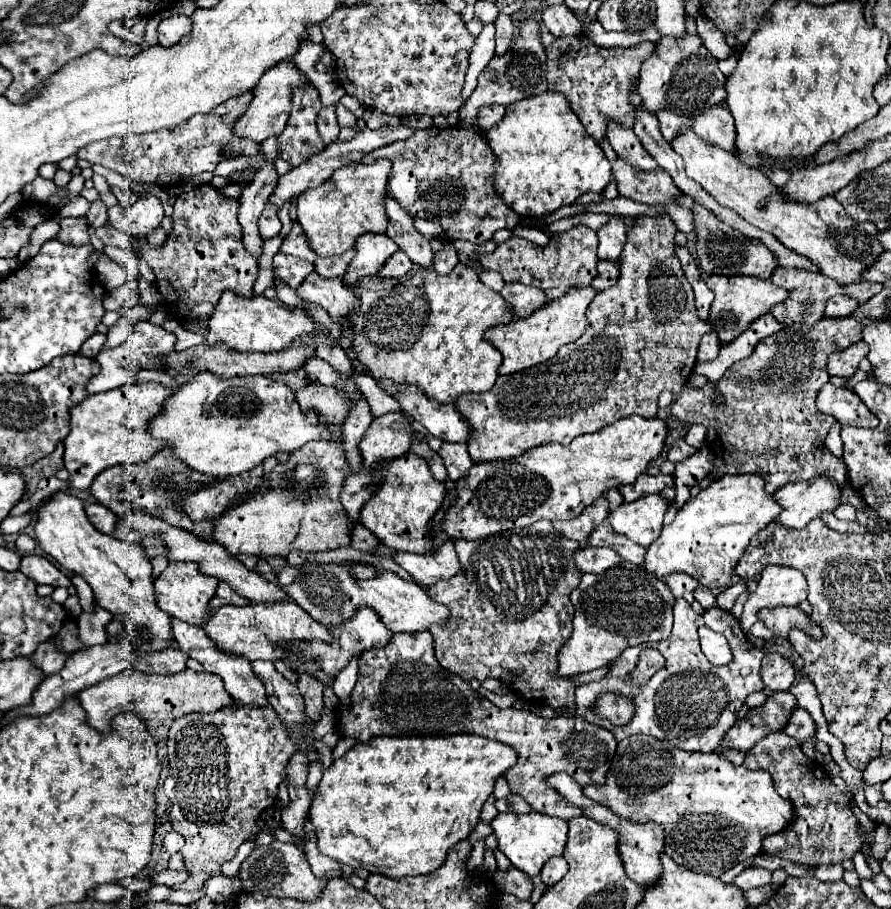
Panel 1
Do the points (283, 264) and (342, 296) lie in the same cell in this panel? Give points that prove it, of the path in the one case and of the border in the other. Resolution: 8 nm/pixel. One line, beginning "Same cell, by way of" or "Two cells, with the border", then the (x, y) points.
Two cells, with the border (296, 290), (303, 283), (303, 280), (306, 279), (308, 275), (311, 275), (311, 272), (315, 272)

